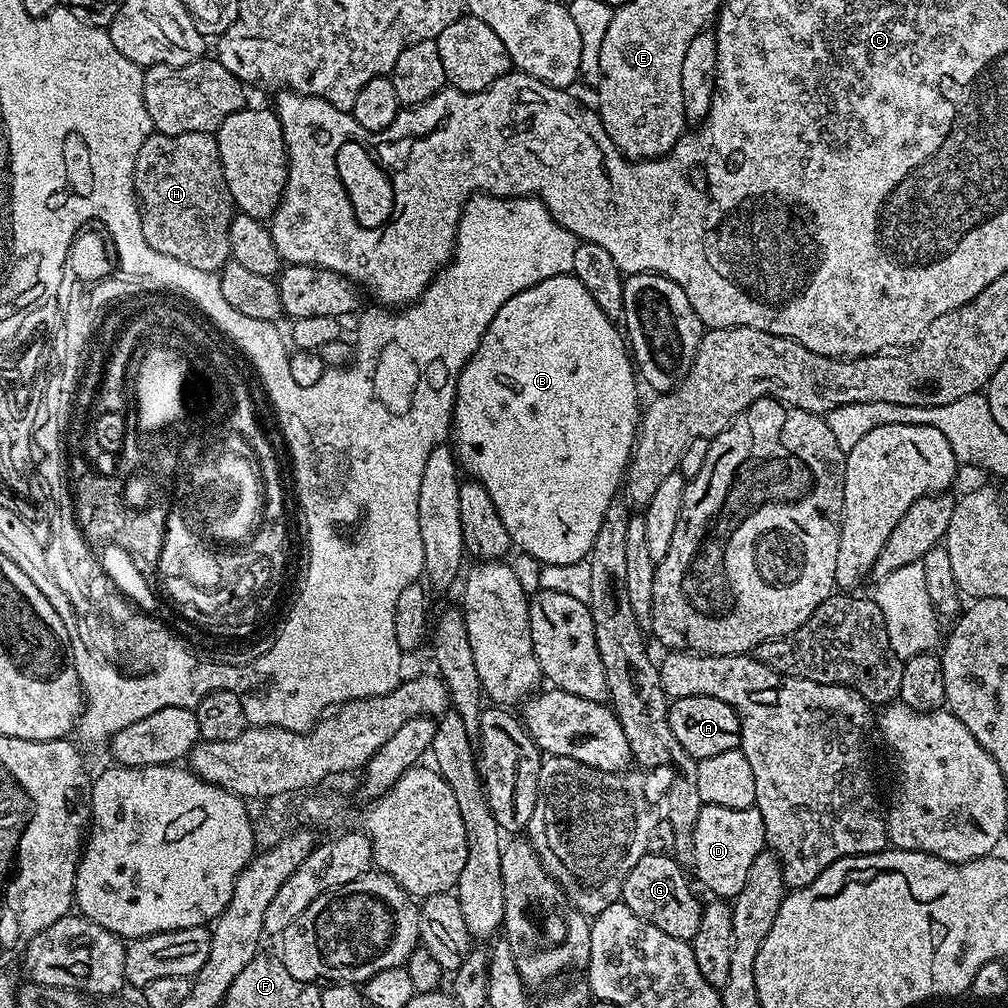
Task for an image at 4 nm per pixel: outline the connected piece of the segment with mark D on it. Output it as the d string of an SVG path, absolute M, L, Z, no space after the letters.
M704 804L694 826L693 850L690 863L696 867L696 876L716 898L735 898L746 886L746 874L760 852L765 851L762 814L755 806L730 810L726 806Z

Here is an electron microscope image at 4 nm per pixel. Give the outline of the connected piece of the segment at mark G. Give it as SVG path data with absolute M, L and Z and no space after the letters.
M644 855L629 874L626 875L622 902L646 922L666 930L670 938L689 942L698 934L698 922L702 922L702 900L692 893L684 872L680 869L681 861L671 855Z

